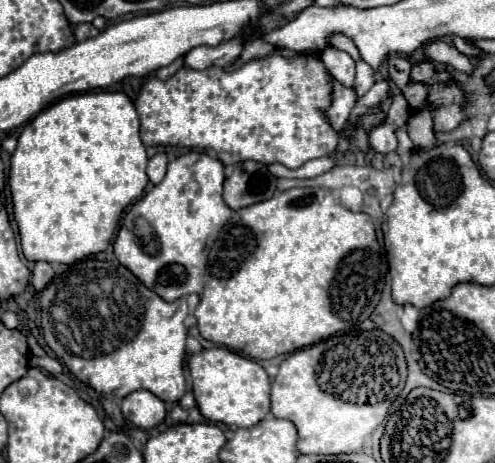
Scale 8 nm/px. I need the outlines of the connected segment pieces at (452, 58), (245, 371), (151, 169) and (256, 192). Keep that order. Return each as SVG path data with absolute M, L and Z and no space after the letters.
M433 40L425 46L425 58L431 60L431 62L445 62L449 64L451 68L455 70L461 70L461 72L473 72L473 66L469 62L469 58L465 54L461 54L453 44L447 44L443 40Z
M215 346L203 350L201 354L189 356L189 372L197 408L211 422L221 422L237 428L251 428L271 412L271 380L267 372L251 358Z
M163 152L155 154L149 164L147 164L147 176L149 176L149 182L151 184L159 184L165 176L165 168L167 168L167 156Z
M245 160L233 166L231 174L225 178L223 200L231 210L241 210L245 206L269 200L275 196L277 178L269 172L267 164Z

